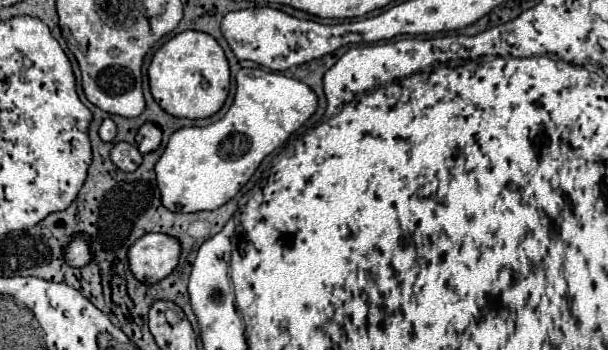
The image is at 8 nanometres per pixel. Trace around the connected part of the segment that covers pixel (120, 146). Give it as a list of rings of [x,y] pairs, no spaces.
[[[118,142],[114,148],[112,148],[112,154],[110,154],[112,162],[124,170],[124,172],[132,172],[140,166],[142,162],[142,154],[140,150],[134,146],[134,144],[128,144],[128,142]]]

